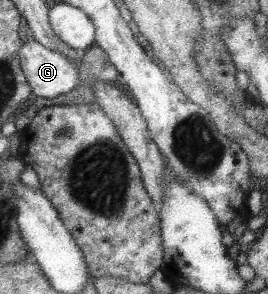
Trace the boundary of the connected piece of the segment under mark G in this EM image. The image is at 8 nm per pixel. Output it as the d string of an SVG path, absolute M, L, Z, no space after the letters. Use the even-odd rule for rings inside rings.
M33 37L20 44L19 66L31 93L54 98L79 85L76 64L60 52L41 46Z

